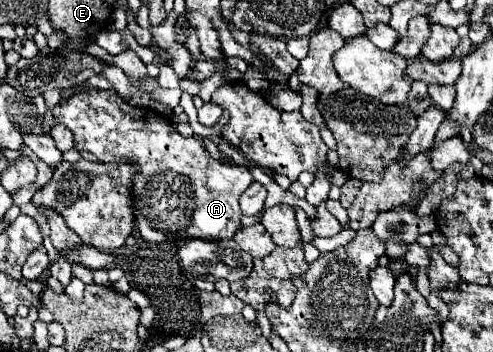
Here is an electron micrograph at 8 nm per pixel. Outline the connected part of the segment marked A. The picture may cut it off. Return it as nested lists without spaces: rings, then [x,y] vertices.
[[[88,87],[82,93],[62,99],[54,107],[54,117],[58,123],[64,123],[74,133],[74,147],[78,151],[90,151],[102,163],[112,161],[132,161],[138,165],[138,173],[132,183],[132,207],[136,217],[136,231],[148,243],[176,243],[178,247],[190,239],[220,241],[232,239],[240,229],[240,195],[252,183],[252,175],[240,165],[224,165],[216,161],[198,137],[182,137],[174,123],[148,107],[138,107],[122,99],[114,89],[94,89]]]

